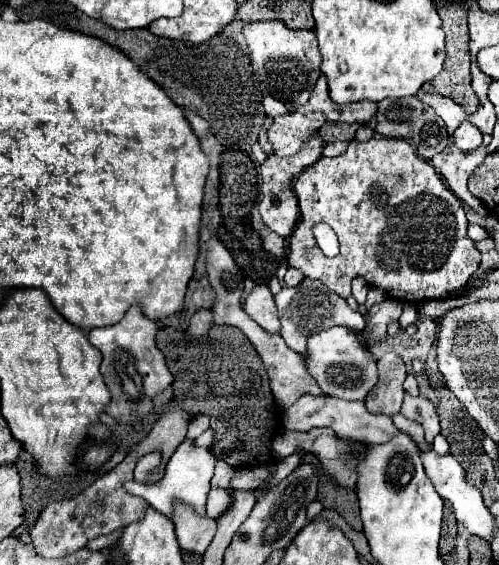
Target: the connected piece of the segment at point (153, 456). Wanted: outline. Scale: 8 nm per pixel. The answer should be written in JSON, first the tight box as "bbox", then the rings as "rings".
{"bbox":[135,452,161,482],"rings":[[[151,452],[151,454],[143,456],[143,458],[139,458],[139,462],[135,466],[135,478],[139,482],[149,482],[147,480],[147,472],[153,470],[153,468],[157,468],[159,466],[159,460],[161,460],[161,454],[159,452]]]}

